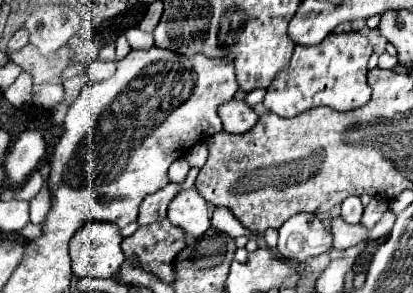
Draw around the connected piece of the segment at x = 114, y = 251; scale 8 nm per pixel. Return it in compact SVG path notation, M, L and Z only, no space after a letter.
M91 221L91 225L77 229L69 241L73 273L77 277L113 277L125 261L121 241L117 225Z

